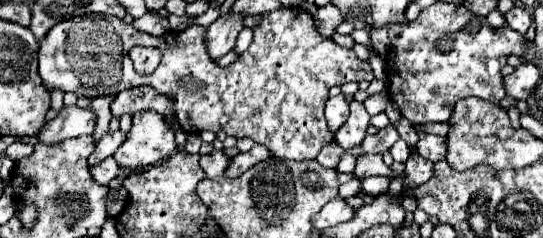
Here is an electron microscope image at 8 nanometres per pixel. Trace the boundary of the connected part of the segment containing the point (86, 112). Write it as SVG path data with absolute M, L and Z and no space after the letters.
M64 106L54 120L50 120L38 134L42 144L56 144L64 138L74 138L88 134L92 136L96 128L96 114L90 108Z

